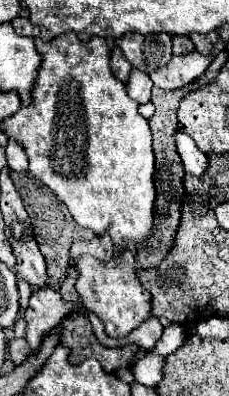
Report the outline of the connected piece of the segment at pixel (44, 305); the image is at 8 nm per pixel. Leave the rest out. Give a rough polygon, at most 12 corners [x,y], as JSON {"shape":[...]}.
{"shape":[[39,288],[25,312],[27,344],[37,350],[73,304]]}

